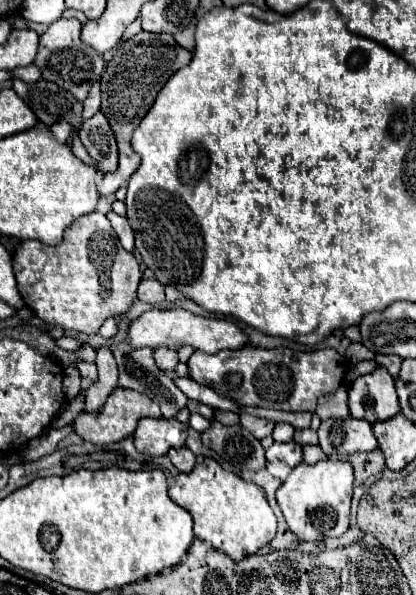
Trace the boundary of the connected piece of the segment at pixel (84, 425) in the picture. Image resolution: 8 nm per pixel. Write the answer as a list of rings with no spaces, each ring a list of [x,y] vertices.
[[[118,387],[108,395],[106,403],[98,411],[80,413],[74,419],[72,427],[74,427],[74,433],[78,433],[84,441],[90,441],[90,443],[96,443],[96,445],[108,445],[108,443],[116,443],[120,439],[130,437],[134,433],[136,423],[140,421],[140,417],[160,417],[158,403],[154,403],[146,395],[140,395],[138,391]]]

